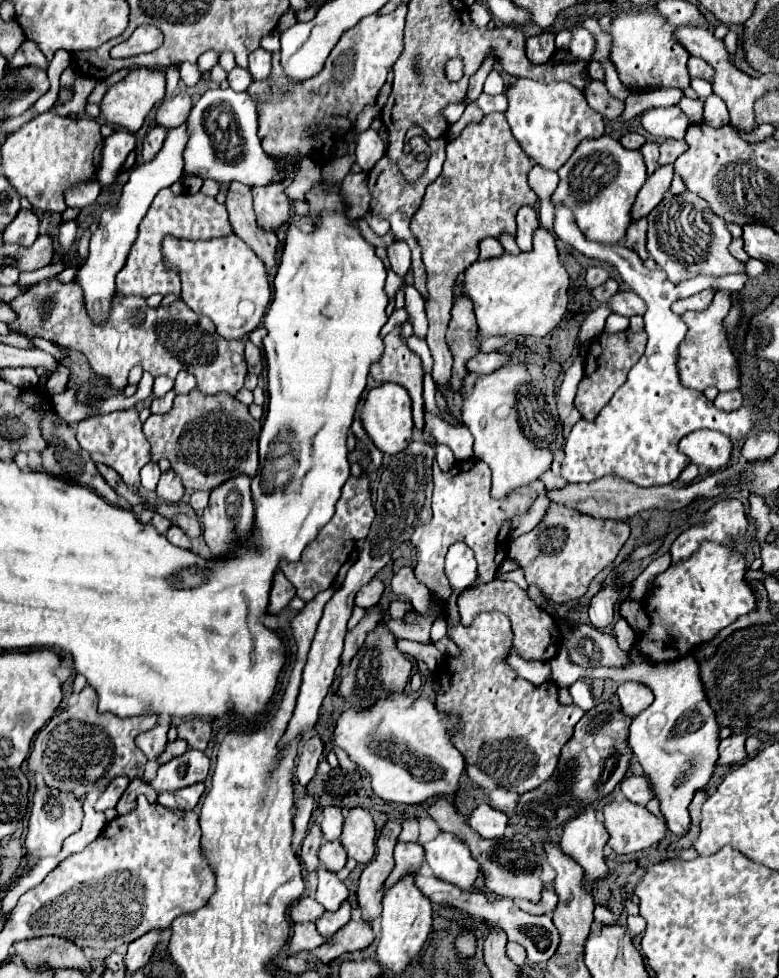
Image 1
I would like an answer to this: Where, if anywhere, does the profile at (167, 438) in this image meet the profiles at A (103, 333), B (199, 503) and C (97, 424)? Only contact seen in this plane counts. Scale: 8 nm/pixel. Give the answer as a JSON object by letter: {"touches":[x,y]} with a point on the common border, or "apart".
{"A":{"touches":[216,393]},"B":{"touches":[202,490]},"C":{"touches":[147,441]}}

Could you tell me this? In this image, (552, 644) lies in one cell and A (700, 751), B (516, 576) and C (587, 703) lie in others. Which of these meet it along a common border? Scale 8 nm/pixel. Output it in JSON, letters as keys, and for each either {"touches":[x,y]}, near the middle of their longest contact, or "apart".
{"A":{"touches":[556,653]},"B":{"touches":[512,581]},"C":"apart"}

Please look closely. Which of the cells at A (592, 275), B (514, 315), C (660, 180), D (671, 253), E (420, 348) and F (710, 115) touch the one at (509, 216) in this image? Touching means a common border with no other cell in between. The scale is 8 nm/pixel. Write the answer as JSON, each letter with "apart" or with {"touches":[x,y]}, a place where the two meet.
{"A":"apart","B":{"touches":[469,265]},"C":"apart","D":"apart","E":{"touches":[431,355]},"F":"apart"}

